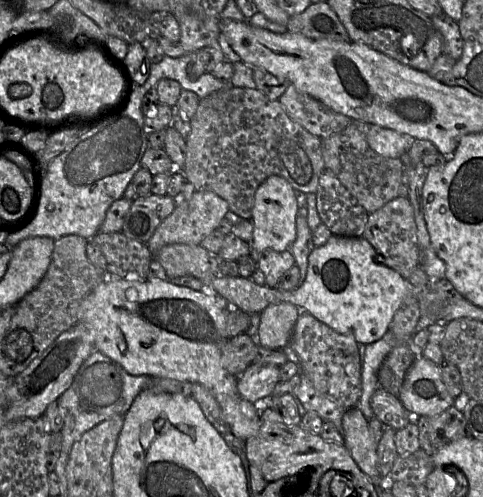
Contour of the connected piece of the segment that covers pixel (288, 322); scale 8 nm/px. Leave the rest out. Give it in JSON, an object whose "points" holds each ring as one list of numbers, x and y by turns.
{"points":[[290,302,266,307,260,313,258,345,272,350,290,345,298,317,298,307]]}

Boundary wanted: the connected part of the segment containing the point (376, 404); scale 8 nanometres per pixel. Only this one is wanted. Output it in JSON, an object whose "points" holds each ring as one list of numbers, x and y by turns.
{"points":[[378,387,371,397,371,408,375,418,395,430,406,427,411,422,416,422,416,417,401,403,399,397]]}

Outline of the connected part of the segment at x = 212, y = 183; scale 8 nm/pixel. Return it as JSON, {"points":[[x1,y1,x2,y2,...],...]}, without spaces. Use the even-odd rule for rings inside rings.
{"points":[[243,88,243,94,239,102,229,102,225,111,218,111,215,109,210,100,210,96,204,99,200,99,198,108,194,116,190,119,191,132,186,138,186,157,182,173,184,174,186,181,193,184,196,191,208,191,213,192,227,201,229,209,245,220,251,220,254,196,257,188,262,182,272,175,281,176,286,179,295,191,301,191,303,193,316,194,321,174,325,171,325,162,322,156,322,140,311,134,305,128,298,123,294,122,287,115,284,107,278,100,270,100,266,95,257,89]]}

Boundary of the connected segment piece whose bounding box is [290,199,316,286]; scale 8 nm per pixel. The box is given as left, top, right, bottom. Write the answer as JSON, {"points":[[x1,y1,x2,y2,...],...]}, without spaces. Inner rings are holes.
{"points":[[307,199,302,208,299,208,296,219,297,236,290,247,290,252,294,256,295,265,300,270,299,286,303,283,307,275,308,258,316,248,313,243,313,231,308,224]]}

